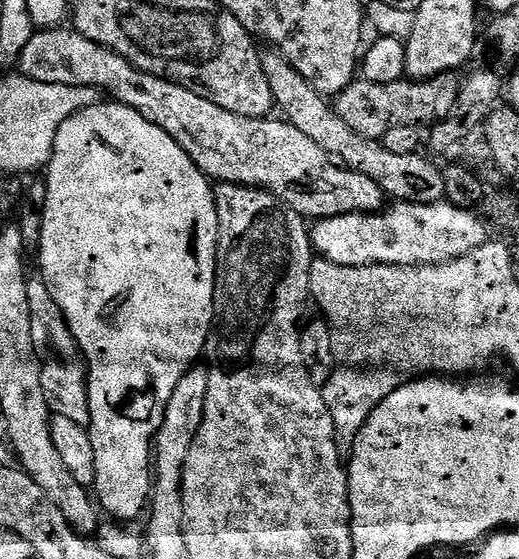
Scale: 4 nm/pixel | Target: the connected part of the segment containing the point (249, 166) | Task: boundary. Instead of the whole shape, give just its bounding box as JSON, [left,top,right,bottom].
[18,26,385,221]

